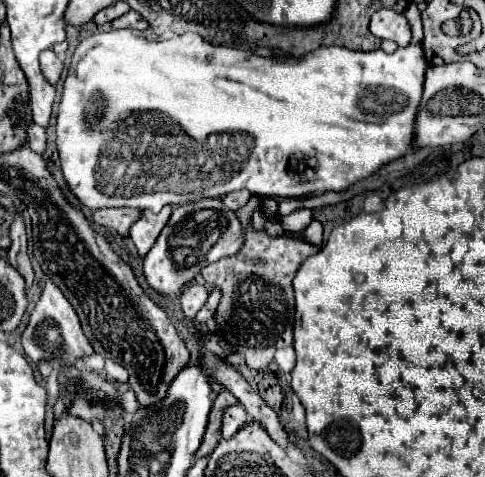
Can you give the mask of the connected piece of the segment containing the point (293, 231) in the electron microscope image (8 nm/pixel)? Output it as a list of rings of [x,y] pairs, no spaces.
[[[299,209],[295,213],[291,213],[289,217],[283,217],[281,219],[281,225],[283,225],[283,231],[285,235],[299,235],[307,229],[307,225],[313,221],[313,211],[309,209]]]

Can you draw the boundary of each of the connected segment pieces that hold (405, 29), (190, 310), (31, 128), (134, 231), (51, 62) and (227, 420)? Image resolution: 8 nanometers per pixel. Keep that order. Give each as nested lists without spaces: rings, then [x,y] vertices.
[[[381,9],[371,17],[371,33],[379,39],[395,41],[399,47],[407,47],[411,39],[411,31],[405,15],[395,13],[391,9]]]
[[[189,285],[183,293],[181,293],[181,307],[187,319],[193,319],[197,315],[197,311],[205,305],[209,293],[203,285]]]
[[[37,123],[27,125],[27,143],[35,153],[43,153],[43,149],[45,149],[45,129]]]
[[[171,205],[163,207],[163,211],[159,215],[151,213],[151,211],[143,211],[143,217],[133,223],[133,227],[131,227],[131,241],[135,243],[137,253],[139,253],[141,259],[155,245],[159,233],[163,231],[163,225],[167,225],[169,217],[171,217]]]
[[[45,49],[41,55],[39,55],[39,61],[41,61],[41,71],[45,75],[45,79],[55,85],[61,77],[61,71],[63,71],[63,63],[59,61],[59,57],[53,53],[53,49]]]
[[[233,405],[233,407],[229,407],[227,411],[225,411],[225,415],[223,415],[223,427],[221,427],[221,431],[223,431],[223,439],[227,439],[227,437],[233,437],[239,429],[243,429],[243,425],[247,425],[247,413],[245,413],[245,409],[243,409],[243,405]]]

